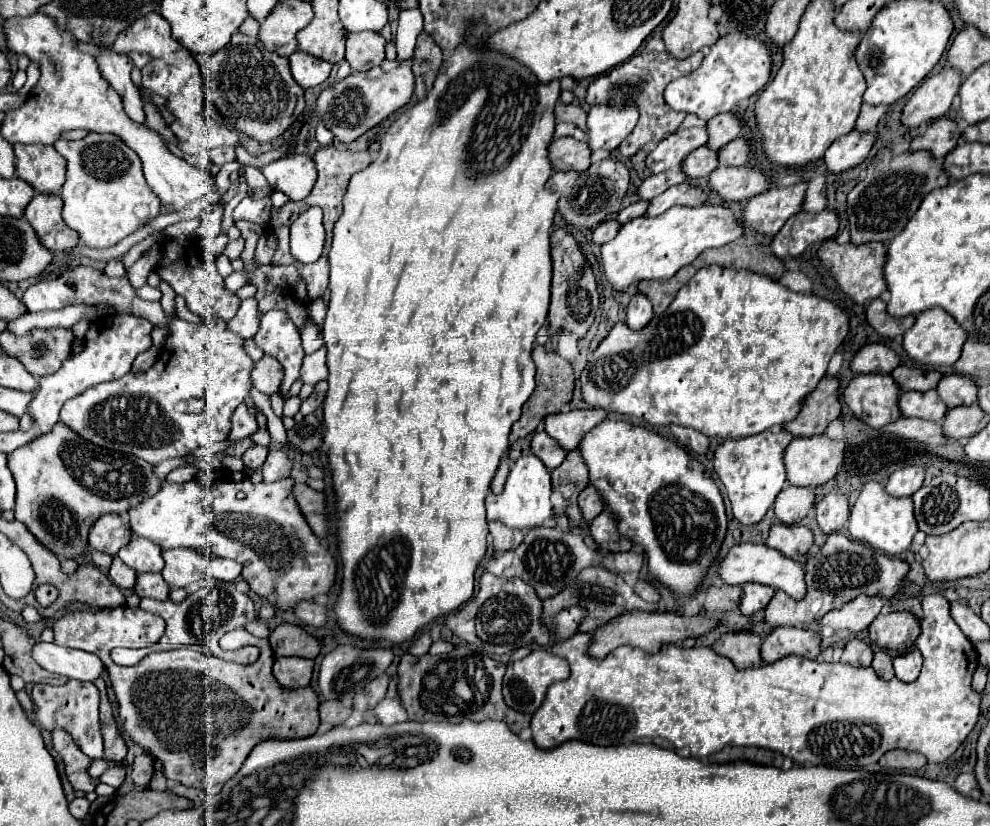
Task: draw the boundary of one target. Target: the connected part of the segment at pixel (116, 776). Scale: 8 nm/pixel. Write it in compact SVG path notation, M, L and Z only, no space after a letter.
M111 768L111 770L107 770L105 778L101 778L103 784L109 784L113 788L119 788L123 784L123 780L125 780L125 768Z

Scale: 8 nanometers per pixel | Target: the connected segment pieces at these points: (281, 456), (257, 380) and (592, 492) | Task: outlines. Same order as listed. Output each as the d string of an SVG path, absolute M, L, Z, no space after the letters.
M271 450L267 454L267 460L263 464L263 480L265 482L275 482L281 478L287 478L291 474L291 460L287 456L287 452L283 450Z
M263 356L253 370L253 386L271 396L277 394L281 388L281 380L283 380L283 366L273 358L273 356Z
M587 486L579 494L579 508L583 510L583 516L591 522L593 518L597 518L597 514L601 514L601 510L605 508L605 502L601 502L601 496L593 486Z

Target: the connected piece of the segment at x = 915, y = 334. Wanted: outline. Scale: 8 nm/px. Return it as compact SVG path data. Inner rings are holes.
M933 308L933 310L927 310L925 314L919 314L917 322L905 332L903 348L921 366L949 368L959 360L965 340L967 340L967 334L965 334L965 330L961 330L961 326L957 326L955 318L951 318L949 312L945 312L941 308Z

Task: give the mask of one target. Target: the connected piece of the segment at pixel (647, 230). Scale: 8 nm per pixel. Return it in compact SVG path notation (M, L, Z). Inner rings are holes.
M723 204L675 206L657 218L635 218L621 226L619 234L601 246L605 276L613 288L625 290L629 284L651 278L673 278L677 270L691 264L703 250L721 248L745 234L733 210Z

